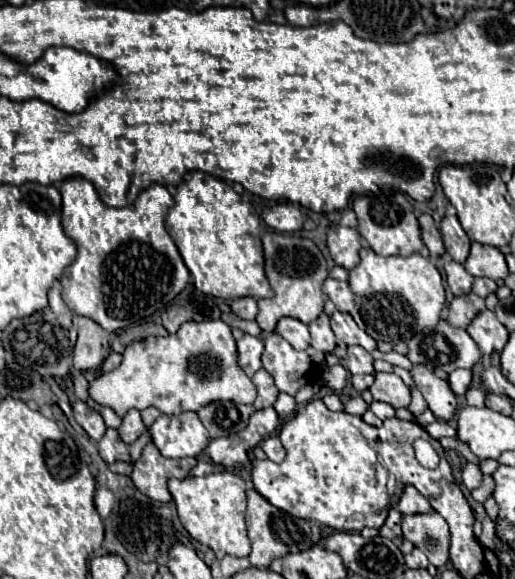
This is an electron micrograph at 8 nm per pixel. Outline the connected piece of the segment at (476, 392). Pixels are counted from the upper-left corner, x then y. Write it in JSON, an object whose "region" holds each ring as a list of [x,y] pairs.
{"region":[[[469,389],[467,391],[467,405],[475,405],[475,407],[483,407],[485,405],[485,391],[483,389]]]}

